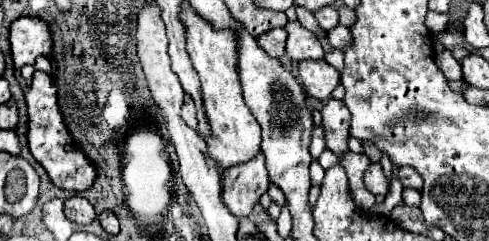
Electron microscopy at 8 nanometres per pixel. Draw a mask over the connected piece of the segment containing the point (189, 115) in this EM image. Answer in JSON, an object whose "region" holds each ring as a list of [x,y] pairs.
{"region":[[[186,95],[186,101],[184,101],[184,107],[182,107],[182,117],[188,125],[192,125],[196,129],[196,107],[194,107],[194,101],[190,95]]]}

